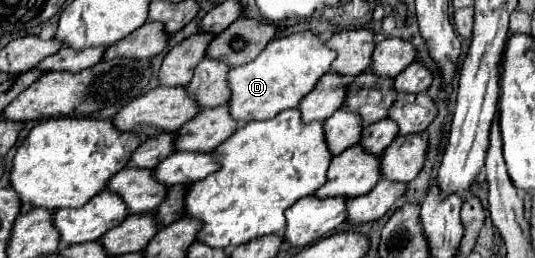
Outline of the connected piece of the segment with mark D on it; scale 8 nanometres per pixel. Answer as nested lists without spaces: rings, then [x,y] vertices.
[[[300,31],[272,39],[254,61],[234,67],[228,73],[232,89],[228,103],[232,117],[238,121],[238,125],[244,125],[256,119],[272,119],[284,109],[298,107],[302,97],[306,97],[316,87],[318,79],[330,71],[334,59],[336,51],[326,49],[326,43],[312,31]]]

